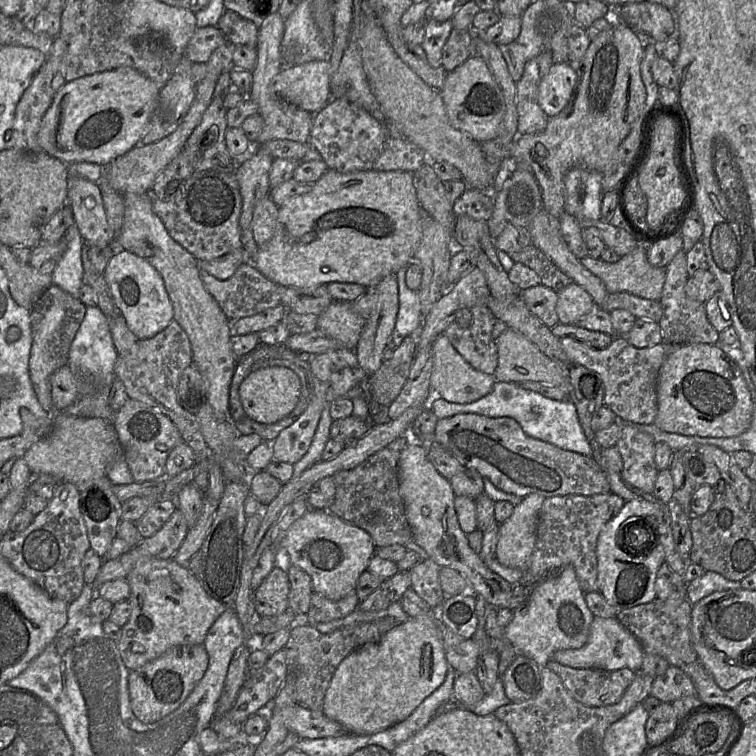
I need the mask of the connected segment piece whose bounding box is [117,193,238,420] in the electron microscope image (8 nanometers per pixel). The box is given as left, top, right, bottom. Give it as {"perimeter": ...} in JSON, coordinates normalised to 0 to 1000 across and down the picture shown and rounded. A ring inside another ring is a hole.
{"perimeter":[[[167,255],[164,290],[155,310],[155,321],[165,332],[192,343],[214,365],[230,409],[233,425],[247,440],[255,466],[255,480],[272,509],[275,532],[291,554],[303,554],[303,520],[315,479],[307,463],[307,426],[288,399],[274,385],[266,369],[262,344],[233,320],[202,278],[196,255]]]}

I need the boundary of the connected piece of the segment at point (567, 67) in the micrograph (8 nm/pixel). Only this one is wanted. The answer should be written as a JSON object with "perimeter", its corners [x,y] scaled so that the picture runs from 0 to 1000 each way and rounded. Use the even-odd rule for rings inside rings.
{"perimeter":[[[731,83],[712,114],[712,135],[725,155],[737,152],[747,143],[762,108],[759,85]]]}

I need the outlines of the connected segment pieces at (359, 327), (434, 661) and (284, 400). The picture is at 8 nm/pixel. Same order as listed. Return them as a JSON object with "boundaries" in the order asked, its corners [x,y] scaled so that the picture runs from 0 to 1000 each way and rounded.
{"boundaries":[[[[440,399],[421,418],[419,437],[448,454],[452,462],[470,463],[484,429],[464,399]]],[[[585,802],[573,803],[574,816],[546,816],[538,823],[529,824],[513,835],[499,851],[491,851],[476,856],[462,865],[446,882],[437,906],[431,914],[427,930],[427,943],[438,952],[447,955],[463,971],[483,974],[505,968],[529,955],[537,952],[554,934],[579,911],[589,901],[594,878],[591,876],[585,848],[582,845],[581,821],[585,821]]],[[[360,484],[332,493],[317,511],[319,534],[327,550],[347,561],[362,561],[378,553],[392,538],[398,521],[398,505],[385,488]]]]}

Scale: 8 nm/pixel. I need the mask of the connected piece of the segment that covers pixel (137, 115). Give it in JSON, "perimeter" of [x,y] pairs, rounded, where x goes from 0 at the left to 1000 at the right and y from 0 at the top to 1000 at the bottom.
{"perimeter":[[[159,89],[89,107],[73,124],[50,176],[54,198],[89,217],[120,214],[143,220],[185,190],[204,147],[213,114],[172,89]]]}

